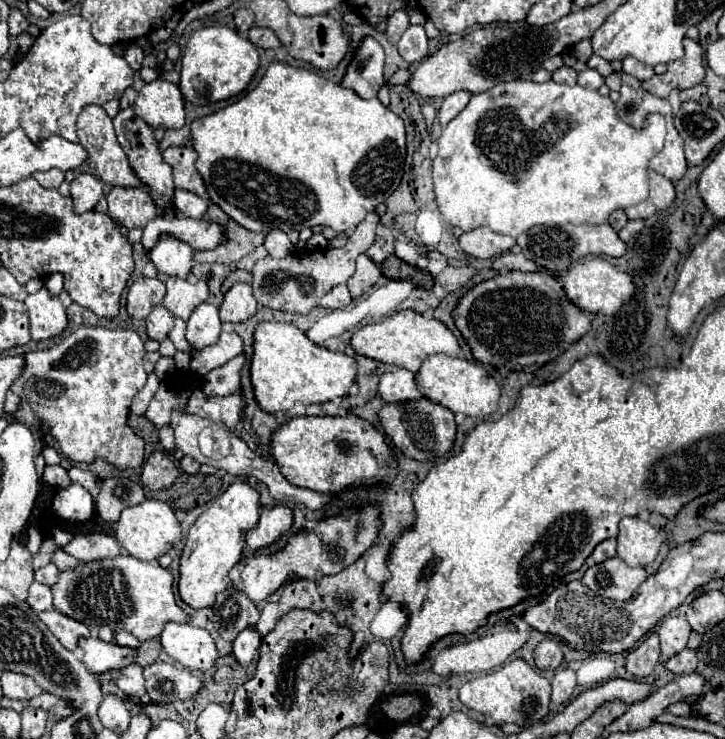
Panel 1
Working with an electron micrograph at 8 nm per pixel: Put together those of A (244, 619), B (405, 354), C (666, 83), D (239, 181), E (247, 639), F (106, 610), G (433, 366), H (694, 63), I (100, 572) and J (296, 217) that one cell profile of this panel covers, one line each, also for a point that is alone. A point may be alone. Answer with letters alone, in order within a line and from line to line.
A
B
C H
D J
E
F I
G

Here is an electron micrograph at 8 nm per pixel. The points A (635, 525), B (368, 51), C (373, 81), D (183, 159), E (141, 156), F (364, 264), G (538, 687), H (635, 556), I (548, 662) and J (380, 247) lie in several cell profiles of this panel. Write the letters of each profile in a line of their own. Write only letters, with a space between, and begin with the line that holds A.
A H
B C
D
E
F
G
I
J

